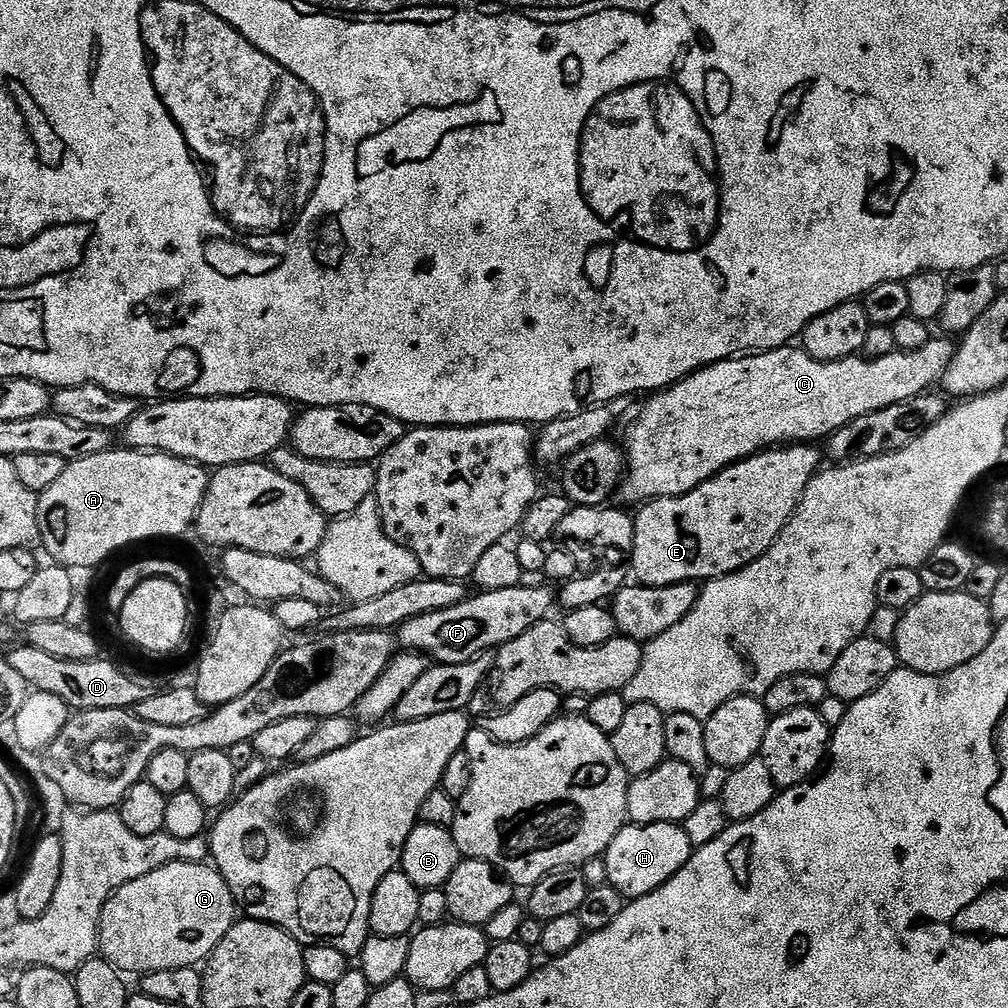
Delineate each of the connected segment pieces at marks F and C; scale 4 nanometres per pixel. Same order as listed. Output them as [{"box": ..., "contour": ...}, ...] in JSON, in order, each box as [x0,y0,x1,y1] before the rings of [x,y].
[{"box":[398,584,557,664],"contour":[[[532,584],[529,588],[477,591],[454,606],[446,606],[430,614],[418,614],[418,618],[410,618],[401,624],[398,644],[401,649],[410,652],[423,652],[436,664],[461,664],[473,660],[475,656],[485,655],[489,651],[487,648],[498,650],[506,642],[518,638],[518,634],[526,634],[530,626],[549,619],[551,612],[548,611],[552,604],[554,608],[557,600],[555,591],[551,592],[540,584]]]},{"box":[618,338,955,506],"contour":[[[930,338],[916,350],[897,350],[873,360],[860,354],[848,356],[845,360],[815,360],[800,346],[772,348],[768,352],[720,360],[645,399],[648,401],[644,409],[637,414],[636,421],[622,439],[626,475],[618,485],[618,496],[625,500],[625,505],[635,506],[657,500],[659,496],[681,496],[711,476],[717,476],[723,468],[729,468],[756,452],[767,452],[789,442],[823,441],[842,426],[854,422],[854,418],[862,418],[862,414],[886,410],[886,406],[906,402],[906,398],[929,391],[935,385],[932,383],[943,377],[955,353],[953,341]]]}]

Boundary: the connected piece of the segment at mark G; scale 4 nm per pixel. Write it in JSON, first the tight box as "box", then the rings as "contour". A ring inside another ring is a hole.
{"box":[98,860,238,974],"contour":[[[179,860],[158,870],[150,870],[150,874],[134,878],[134,882],[126,882],[126,886],[122,886],[112,895],[102,910],[98,952],[124,974],[194,968],[207,961],[237,919],[238,905],[222,874],[208,862],[195,864]]]}

